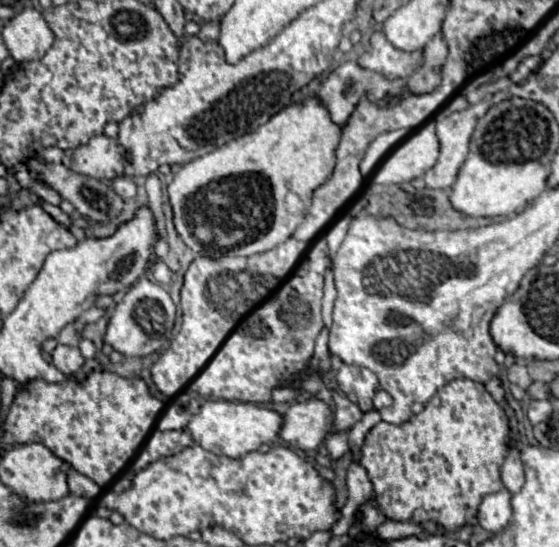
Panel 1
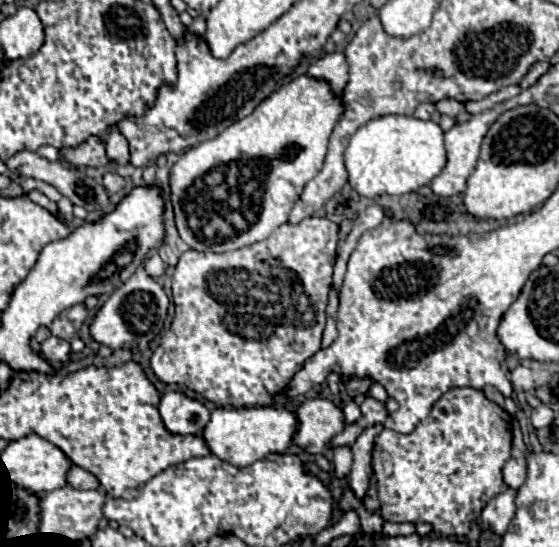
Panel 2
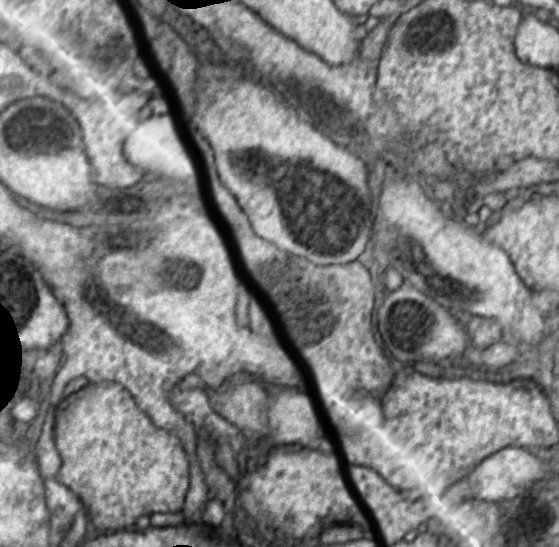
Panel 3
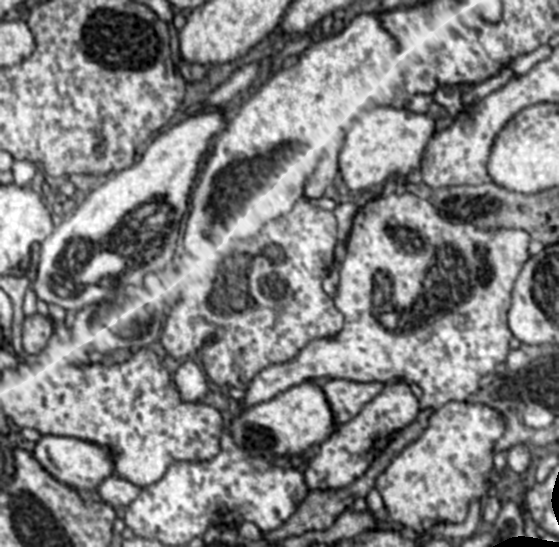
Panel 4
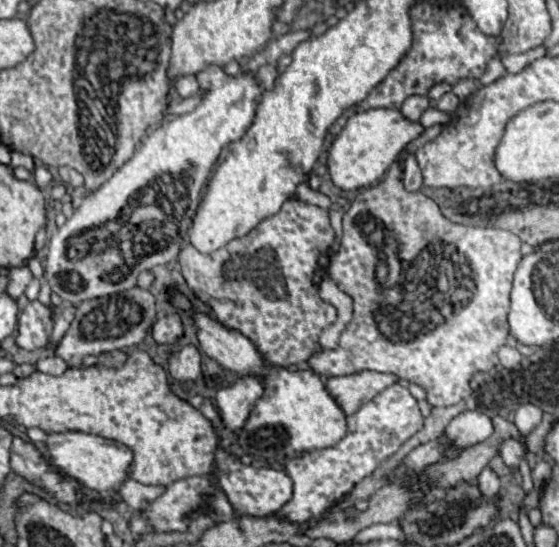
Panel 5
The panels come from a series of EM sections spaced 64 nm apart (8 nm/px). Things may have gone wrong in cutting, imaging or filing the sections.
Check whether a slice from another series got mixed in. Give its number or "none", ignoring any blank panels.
none

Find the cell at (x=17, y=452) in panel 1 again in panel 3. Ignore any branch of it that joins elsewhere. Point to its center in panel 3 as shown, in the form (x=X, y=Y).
(x=498, y=478)

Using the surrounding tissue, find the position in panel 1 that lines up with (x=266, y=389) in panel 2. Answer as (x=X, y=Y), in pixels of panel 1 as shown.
(x=259, y=382)

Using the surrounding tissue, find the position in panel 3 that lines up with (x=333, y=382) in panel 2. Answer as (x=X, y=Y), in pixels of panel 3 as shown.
(x=236, y=372)

